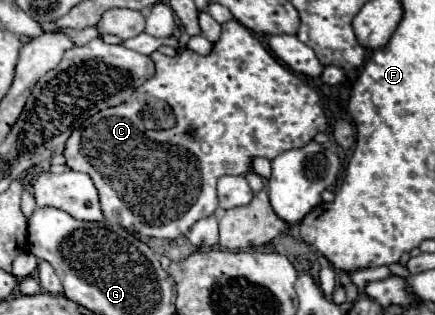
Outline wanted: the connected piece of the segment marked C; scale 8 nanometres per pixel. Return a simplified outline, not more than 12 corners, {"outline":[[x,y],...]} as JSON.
{"outline":[[237,20],[65,146],[109,222],[177,240],[301,148],[320,96]]}

